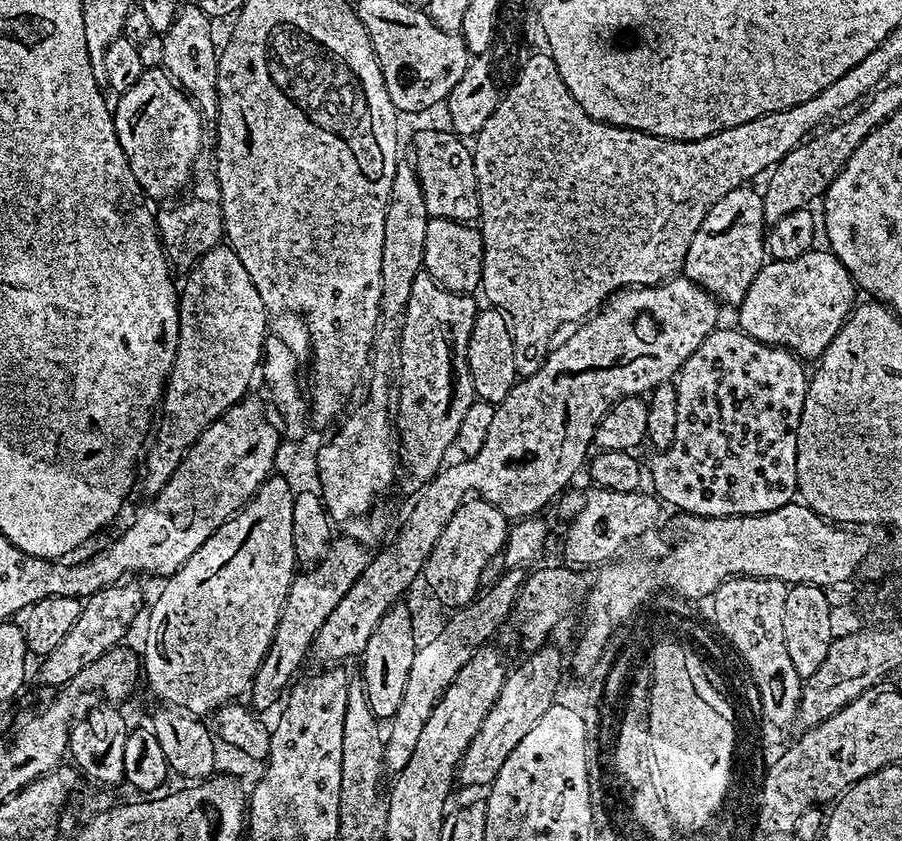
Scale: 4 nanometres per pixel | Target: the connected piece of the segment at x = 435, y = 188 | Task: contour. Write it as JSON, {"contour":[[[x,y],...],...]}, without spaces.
{"contour":[[[428,128],[416,136],[414,163],[431,219],[457,220],[459,224],[467,224],[479,217],[480,195],[472,148],[464,144],[467,143],[451,130],[439,132],[436,128]]]}

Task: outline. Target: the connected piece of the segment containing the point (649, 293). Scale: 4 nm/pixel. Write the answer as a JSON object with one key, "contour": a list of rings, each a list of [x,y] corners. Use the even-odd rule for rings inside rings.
{"contour":[[[673,278],[665,280],[662,284],[649,284],[640,286],[640,302],[644,302],[646,314],[658,314],[658,320],[652,318],[654,326],[654,342],[644,348],[644,356],[636,358],[632,366],[624,366],[620,370],[626,372],[592,372],[582,374],[574,378],[542,378],[538,374],[529,371],[524,377],[517,379],[516,384],[506,394],[506,398],[496,405],[494,419],[490,421],[490,430],[486,434],[486,442],[482,442],[482,450],[474,456],[476,468],[486,468],[486,464],[500,464],[498,468],[526,468],[528,464],[536,464],[538,460],[546,460],[552,456],[552,452],[562,452],[572,442],[572,434],[578,432],[576,424],[592,424],[595,428],[602,422],[604,415],[614,407],[619,400],[627,396],[640,396],[651,393],[659,384],[667,384],[679,373],[680,368],[698,350],[698,346],[710,333],[718,327],[716,319],[722,311],[721,305],[715,296],[710,295],[706,289],[685,280]]]}

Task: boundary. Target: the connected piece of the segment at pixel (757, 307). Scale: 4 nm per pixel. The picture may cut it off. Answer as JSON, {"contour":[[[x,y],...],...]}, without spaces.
{"contour":[[[811,250],[792,261],[773,259],[760,269],[746,298],[738,305],[739,331],[762,344],[786,348],[801,361],[819,361],[858,300],[852,275],[831,250]]]}

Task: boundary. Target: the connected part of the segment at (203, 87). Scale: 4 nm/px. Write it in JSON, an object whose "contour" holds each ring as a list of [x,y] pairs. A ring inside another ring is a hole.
{"contour":[[[194,2],[181,3],[170,30],[162,33],[162,65],[165,72],[192,97],[193,104],[205,117],[217,115],[216,87],[218,86],[218,44],[212,41],[213,21]]]}

